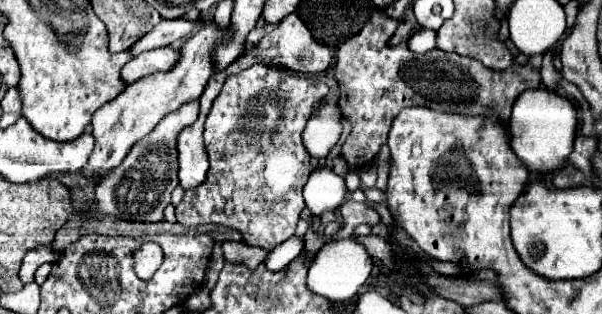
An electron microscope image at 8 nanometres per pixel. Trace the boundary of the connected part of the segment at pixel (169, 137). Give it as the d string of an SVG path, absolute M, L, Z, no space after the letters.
M199 101L181 105L181 109L165 115L157 127L137 141L119 167L101 177L101 183L95 187L95 201L87 211L81 211L81 217L87 221L97 221L99 217L117 217L127 221L163 221L163 209L171 201L171 191L177 187L177 149L175 137L185 127L197 119Z

